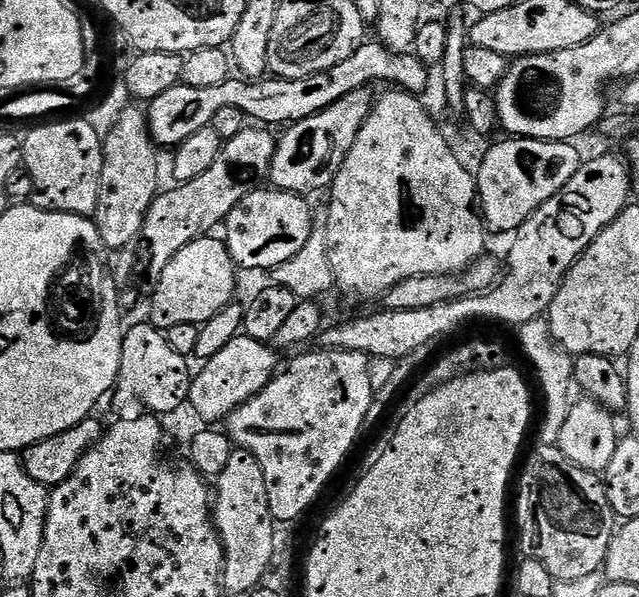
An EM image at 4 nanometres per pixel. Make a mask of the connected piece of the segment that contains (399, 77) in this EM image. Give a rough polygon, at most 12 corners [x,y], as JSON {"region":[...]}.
{"region":[[363,41],[308,77],[231,77],[149,100],[150,138],[179,147],[225,107],[299,123],[381,79],[421,96],[431,68]]}

